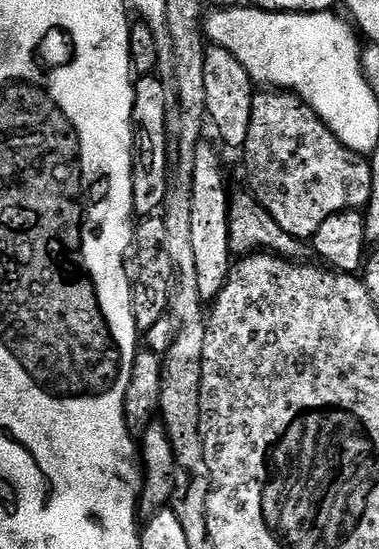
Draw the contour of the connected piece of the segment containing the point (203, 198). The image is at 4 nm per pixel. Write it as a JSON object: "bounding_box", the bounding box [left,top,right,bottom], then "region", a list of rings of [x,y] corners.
{"bounding_box":[192,143,232,302],"region":[[[199,143],[194,155],[192,171],[192,251],[196,254],[196,267],[200,295],[203,302],[213,302],[226,285],[232,268],[229,247],[229,215],[231,194],[226,193],[226,179],[222,175],[222,161],[207,143]]]}

